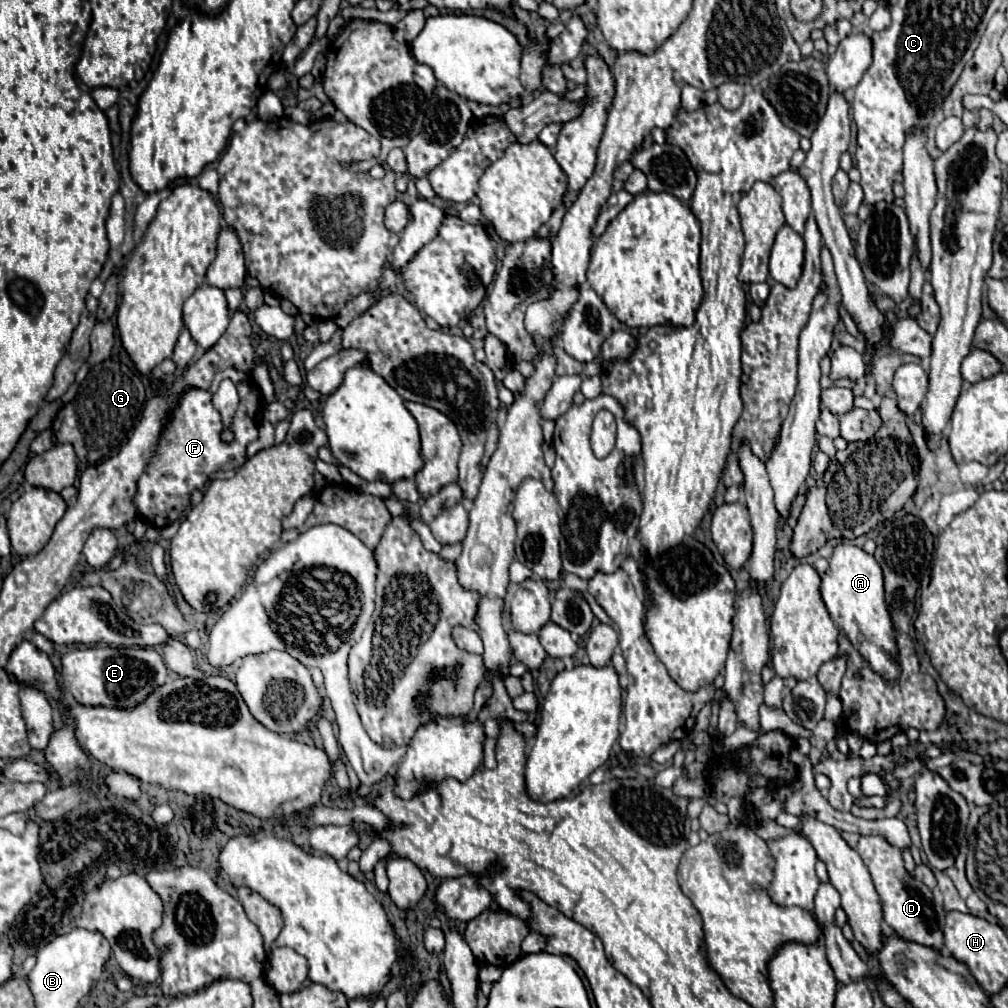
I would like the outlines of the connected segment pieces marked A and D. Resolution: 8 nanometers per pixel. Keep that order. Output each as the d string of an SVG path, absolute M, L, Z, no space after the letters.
M839 543L833 549L833 555L829 559L829 569L831 573L827 573L821 581L821 597L823 603L827 605L827 611L831 615L831 619L847 633L849 641L855 645L855 649L869 661L871 669L879 675L883 675L885 679L897 679L899 675L899 665L895 663L895 641L893 641L893 625L891 625L891 617L889 611L885 607L885 591L883 591L883 573L879 563L875 561L873 555L865 553L861 547L857 545L849 545L849 543Z
M861 837L859 839L859 847L857 847L865 867L871 873L873 885L879 893L881 905L883 905L883 921L903 939L907 941L915 941L927 947L935 947L935 949L943 949L943 909L941 905L935 903L931 889L921 883L919 879L915 879L915 875L911 875L905 869L903 863L903 855L899 853L899 849L895 849L893 845L887 845L887 841L883 841L883 837Z

